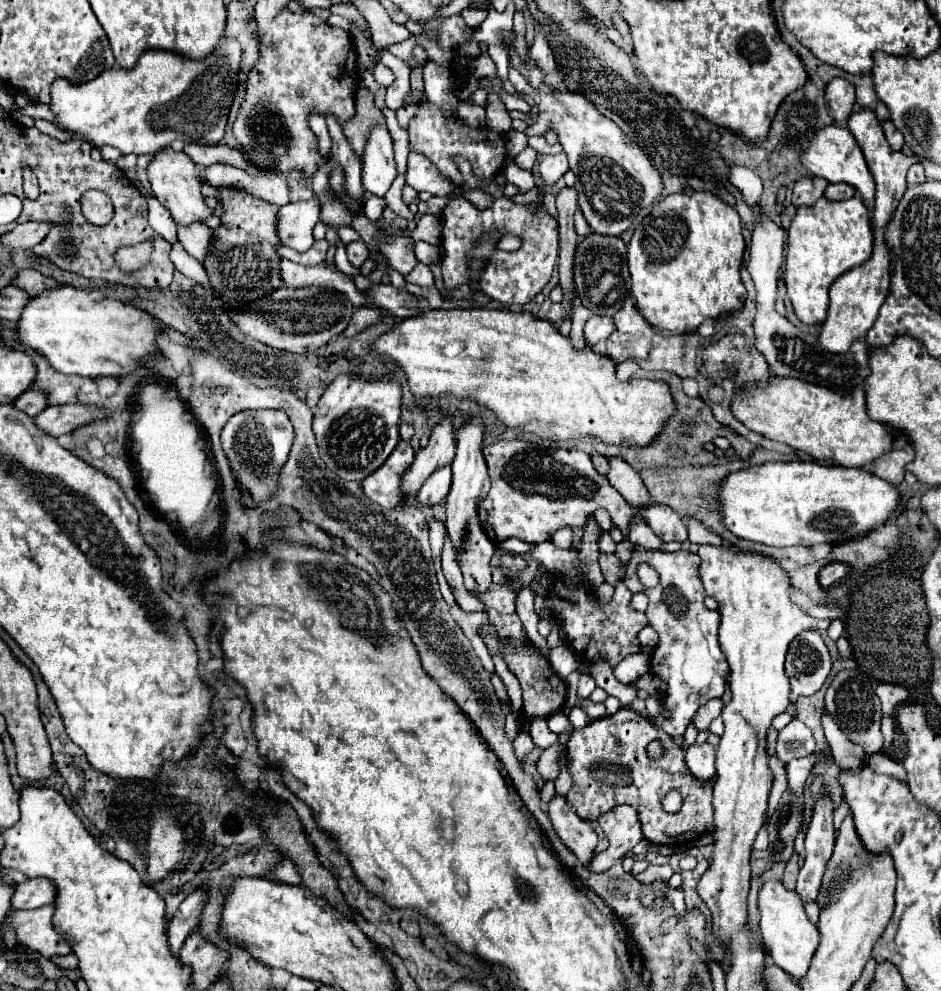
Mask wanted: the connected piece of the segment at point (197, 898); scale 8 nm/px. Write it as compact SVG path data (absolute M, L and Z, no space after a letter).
M206 886L198 888L196 892L192 892L176 910L176 914L172 916L172 920L168 922L168 946L172 950L174 956L178 956L184 940L188 938L190 932L194 932L194 928L198 926L198 918L200 918L200 910L206 902Z

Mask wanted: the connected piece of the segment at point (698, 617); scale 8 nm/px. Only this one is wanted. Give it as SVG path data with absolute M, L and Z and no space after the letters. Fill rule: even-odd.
M636 548L632 552L630 562L626 564L624 584L630 588L632 594L646 592L650 596L650 604L646 608L648 626L658 632L658 644L650 654L650 670L666 684L662 692L662 710L654 718L654 726L664 730L666 734L678 738L684 736L688 722L694 718L696 710L712 698L722 698L728 686L728 672L730 666L726 664L726 656L718 644L718 626L720 614L716 610L708 610L704 606L705 590L698 574L700 556L688 550L644 550ZM640 562L648 562L660 574L660 586L654 590L642 588L636 566Z

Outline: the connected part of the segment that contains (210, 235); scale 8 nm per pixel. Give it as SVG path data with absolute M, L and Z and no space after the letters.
M192 224L190 228L178 226L178 240L186 252L198 262L206 262L208 252L214 246L214 232L204 224Z

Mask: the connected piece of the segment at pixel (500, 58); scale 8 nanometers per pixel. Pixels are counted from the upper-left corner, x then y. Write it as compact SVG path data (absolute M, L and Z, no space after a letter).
M508 4L504 12L490 12L490 18L482 22L482 26L475 30L470 42L462 48L456 49L456 52L464 52L473 58L478 57L478 41L482 40L488 44L488 54L498 66L498 76L504 82L504 90L514 94L514 86L508 78L508 60L510 60L510 48L508 40L512 34L512 16L514 16L514 4Z

